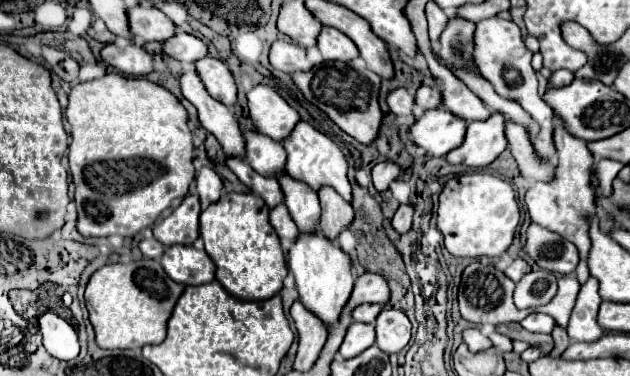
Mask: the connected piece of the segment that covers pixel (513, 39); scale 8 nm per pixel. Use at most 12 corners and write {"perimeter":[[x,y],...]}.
{"perimeter":[[476,24],[476,62],[502,98],[540,126],[536,156],[556,156],[554,112],[538,96],[520,28]]}

